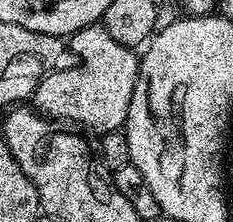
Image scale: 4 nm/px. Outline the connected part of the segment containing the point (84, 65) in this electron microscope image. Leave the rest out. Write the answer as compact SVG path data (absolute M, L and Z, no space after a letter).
M101 23L84 27L80 32L69 38L68 45L74 48L78 56L78 65L59 67L34 88L32 98L33 108L44 117L53 117L55 121L73 121L75 126L83 130L95 129L98 135L104 133L117 133L125 126L128 119L128 103L132 103L132 91L136 87L138 78L139 54L131 46L116 43L112 35Z

